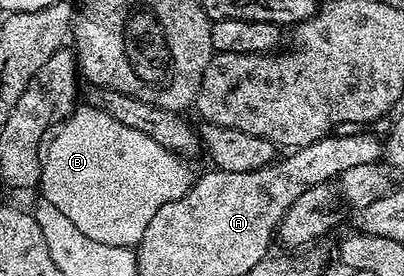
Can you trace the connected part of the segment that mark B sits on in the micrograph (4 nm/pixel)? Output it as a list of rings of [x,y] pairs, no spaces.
[[[81,104],[52,131],[44,147],[39,194],[51,200],[51,204],[55,204],[55,208],[59,208],[59,212],[63,212],[63,216],[67,216],[67,220],[71,220],[71,224],[90,240],[135,248],[143,240],[151,216],[155,216],[163,204],[182,198],[193,185],[195,174],[185,166],[188,166],[186,159],[178,158],[163,148],[163,144],[155,144],[151,136],[127,128],[127,124],[121,124],[115,116],[107,116],[107,112],[99,108]]]

